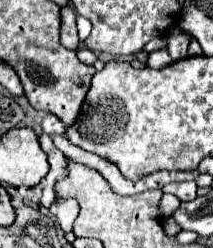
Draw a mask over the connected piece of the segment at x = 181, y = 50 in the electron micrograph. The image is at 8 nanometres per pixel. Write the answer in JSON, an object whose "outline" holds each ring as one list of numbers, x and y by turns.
{"outline":[[172,32,168,36,168,52,172,56,172,60,182,60,186,58,186,50,190,44,190,34,188,32]]}

